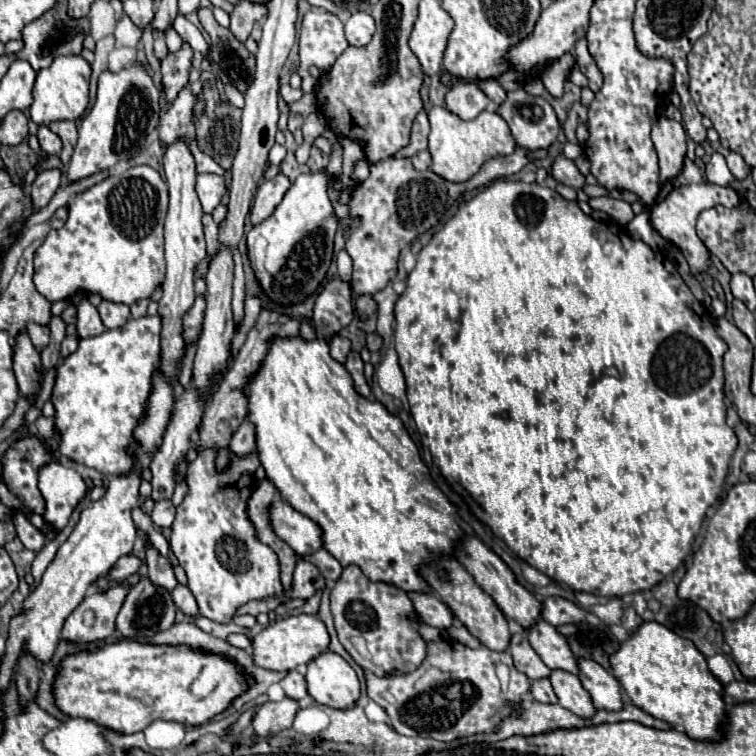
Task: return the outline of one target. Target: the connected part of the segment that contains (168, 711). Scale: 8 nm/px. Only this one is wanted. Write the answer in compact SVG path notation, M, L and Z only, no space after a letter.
M121 640L105 644L97 652L79 652L61 662L61 672L55 680L55 702L67 716L89 718L105 728L133 734L145 730L155 720L173 720L187 726L199 726L213 716L225 712L237 696L249 690L253 676L241 668L233 658L191 646L145 644L137 640Z

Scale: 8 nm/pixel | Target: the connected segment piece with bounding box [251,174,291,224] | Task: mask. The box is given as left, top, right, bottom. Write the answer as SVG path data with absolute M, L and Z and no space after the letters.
M277 174L273 180L263 182L257 188L257 194L253 198L253 208L251 208L251 222L261 224L265 218L273 214L277 204L283 200L285 192L289 190L289 180L283 174Z

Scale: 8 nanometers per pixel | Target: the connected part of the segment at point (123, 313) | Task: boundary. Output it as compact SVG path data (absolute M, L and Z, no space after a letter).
M101 300L97 310L99 310L101 320L107 328L119 328L129 318L129 306L125 306L125 304L115 304L115 302L109 302L109 300Z

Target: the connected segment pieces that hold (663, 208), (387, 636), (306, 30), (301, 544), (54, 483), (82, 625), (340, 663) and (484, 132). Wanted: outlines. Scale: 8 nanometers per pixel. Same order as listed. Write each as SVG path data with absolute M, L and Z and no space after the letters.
M685 160L683 172L677 178L673 178L671 182L661 186L661 192L655 200L655 204L651 206L651 224L653 224L653 228L665 240L673 242L681 250L681 254L687 258L689 268L691 268L693 274L703 272L709 266L709 250L699 240L699 236L695 232L695 222L697 222L697 216L703 210L709 210L709 206L715 206L715 204L723 204L727 208L736 207L739 204L739 194L731 188L721 188L721 186L705 182L701 170L697 168L697 164L691 162L691 160Z
M347 566L331 590L331 612L339 642L365 672L409 674L423 664L427 642L419 634L421 618L407 592L385 582L371 582L357 566Z
M313 8L309 10L301 20L301 32L299 32L299 68L297 72L303 78L303 92L313 94L317 80L309 76L307 68L317 66L321 70L329 70L337 56L349 46L343 34L343 22L321 10Z
M275 500L271 508L271 520L275 534L283 542L287 542L299 556L311 556L313 552L323 548L319 524L291 508L289 502Z
M49 462L39 468L39 492L45 500L43 520L55 530L65 528L73 508L87 492L87 484L73 468Z
M123 582L107 592L85 596L83 602L69 614L61 630L61 638L73 644L89 644L105 640L115 630L115 616L123 604L129 586Z
M323 652L307 664L307 690L323 706L335 710L353 708L361 696L355 670L337 654Z
M441 106L441 108L429 110L429 122L431 122L429 152L433 156L431 170L449 182L469 180L471 176L475 176L479 172L479 168L487 160L491 160L495 156L507 156L517 146L509 124L505 124L505 120L491 110L485 110L475 120L465 122Z

